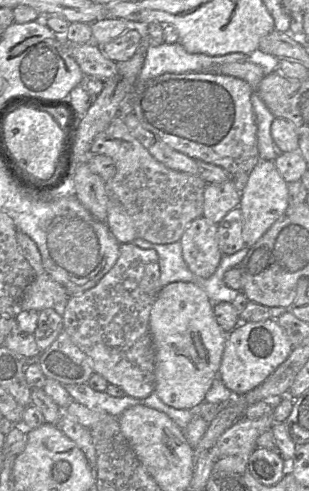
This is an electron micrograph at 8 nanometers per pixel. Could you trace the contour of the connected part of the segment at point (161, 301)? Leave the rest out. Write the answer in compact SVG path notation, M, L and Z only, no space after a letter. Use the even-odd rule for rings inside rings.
M172 282L161 288L152 306L149 329L155 353L154 392L160 400L175 409L191 410L205 400L213 380L219 377L219 366L228 334L218 325L213 305L207 294L197 285Z

